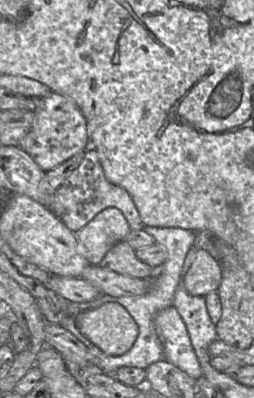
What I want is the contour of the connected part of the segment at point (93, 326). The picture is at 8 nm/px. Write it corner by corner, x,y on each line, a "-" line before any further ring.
115,302
81,312
75,317
75,323
87,340
111,356
128,352
139,334
138,326
129,312

